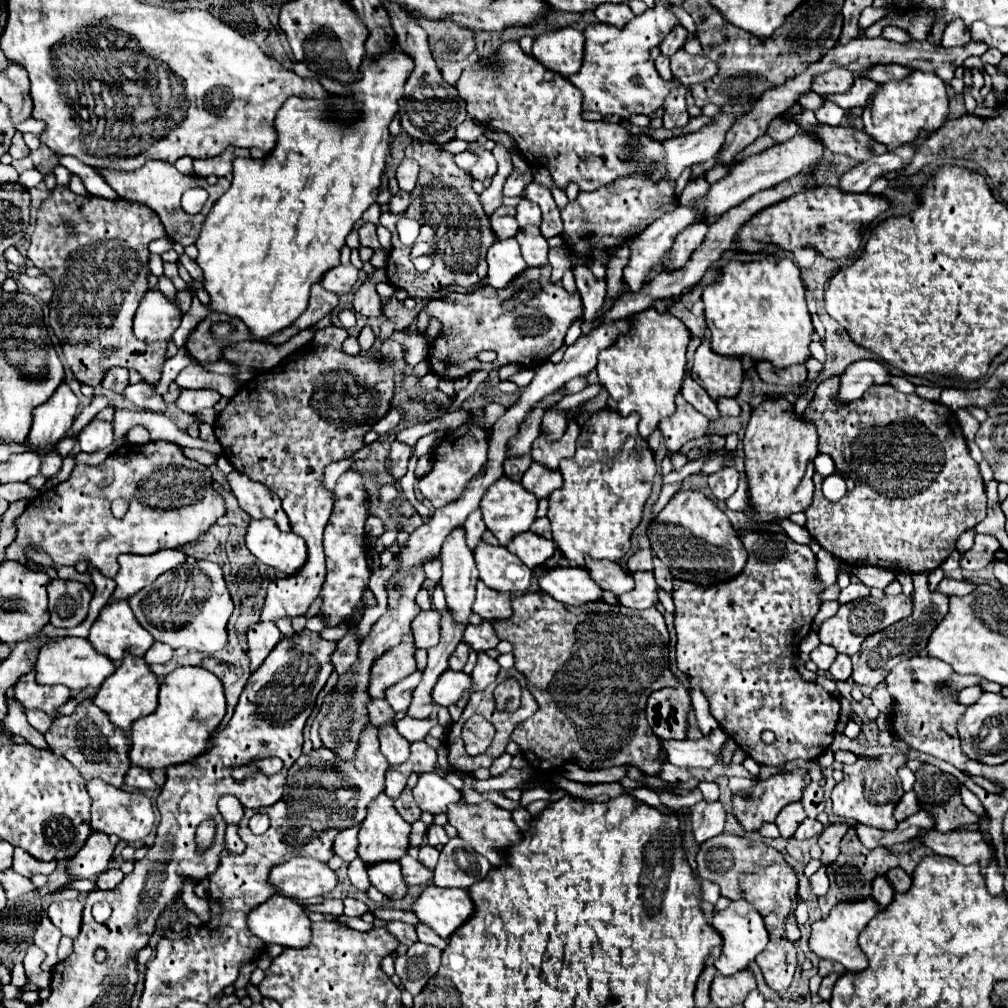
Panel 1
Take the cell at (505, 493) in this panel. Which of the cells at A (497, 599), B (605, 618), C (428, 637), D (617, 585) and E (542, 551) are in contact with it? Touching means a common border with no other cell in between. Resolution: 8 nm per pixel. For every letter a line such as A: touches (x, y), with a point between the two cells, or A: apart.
A: apart
B: apart
C: apart
D: apart
E: touches (516, 536)

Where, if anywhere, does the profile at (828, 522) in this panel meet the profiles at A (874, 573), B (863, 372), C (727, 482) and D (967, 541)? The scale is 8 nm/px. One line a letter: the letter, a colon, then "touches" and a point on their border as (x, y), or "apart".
A: touches (875, 566)
B: touches (856, 398)
C: apart
D: touches (960, 536)

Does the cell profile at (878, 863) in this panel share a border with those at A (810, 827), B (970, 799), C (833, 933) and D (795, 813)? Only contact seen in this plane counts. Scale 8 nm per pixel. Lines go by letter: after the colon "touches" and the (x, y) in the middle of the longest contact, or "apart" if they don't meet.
A: apart
B: apart
C: touches (846, 900)
D: apart

